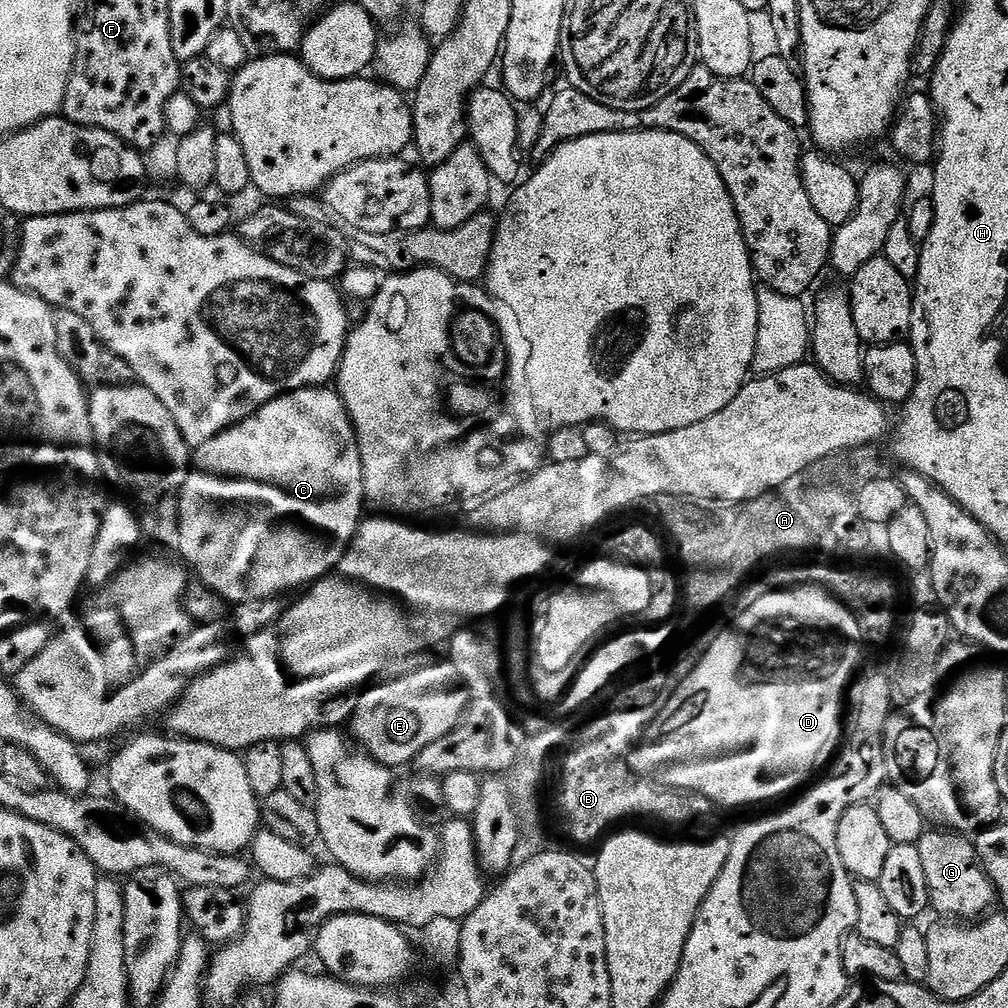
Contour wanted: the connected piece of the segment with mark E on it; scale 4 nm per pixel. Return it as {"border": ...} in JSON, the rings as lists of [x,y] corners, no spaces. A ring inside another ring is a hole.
{"border":[[[443,663],[428,664],[425,668],[404,672],[401,676],[394,677],[393,680],[381,679],[361,691],[356,702],[356,709],[352,711],[350,736],[373,760],[385,766],[411,765],[416,755],[426,750],[426,746],[430,746],[430,742],[454,730],[454,726],[462,718],[464,709],[470,703],[470,696],[464,685],[460,683],[460,676],[454,670],[452,663]]]}

